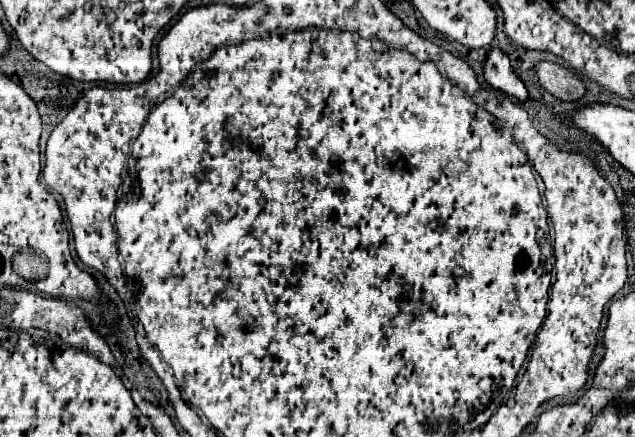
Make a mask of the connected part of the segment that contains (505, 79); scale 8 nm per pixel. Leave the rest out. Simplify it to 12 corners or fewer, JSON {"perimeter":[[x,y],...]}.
{"perimeter":[[492,49],[484,77],[498,91],[528,99],[508,57]]}

